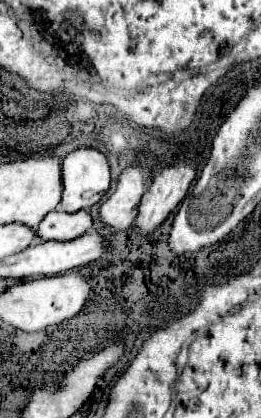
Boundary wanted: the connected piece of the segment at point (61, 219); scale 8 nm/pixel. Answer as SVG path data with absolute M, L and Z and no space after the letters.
M53 210L49 212L37 226L37 236L41 240L73 240L85 234L93 226L93 218L87 210L79 212L63 212Z

